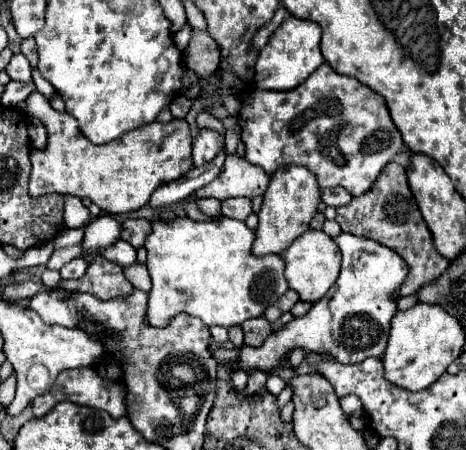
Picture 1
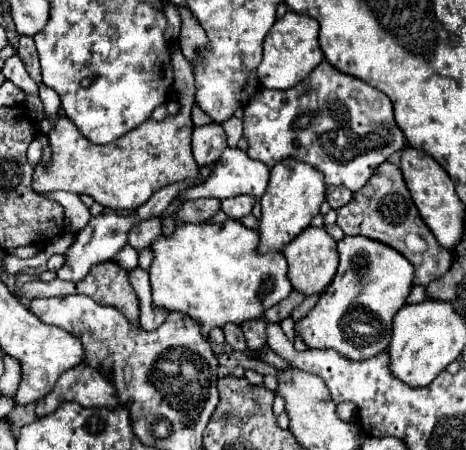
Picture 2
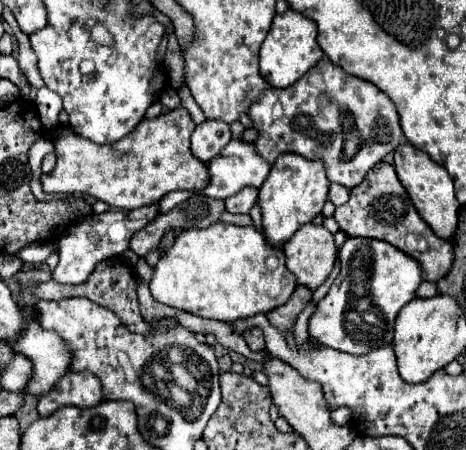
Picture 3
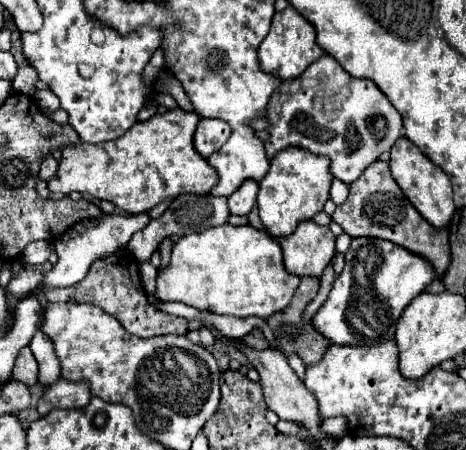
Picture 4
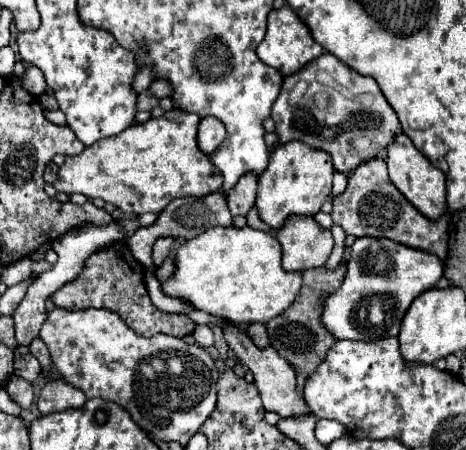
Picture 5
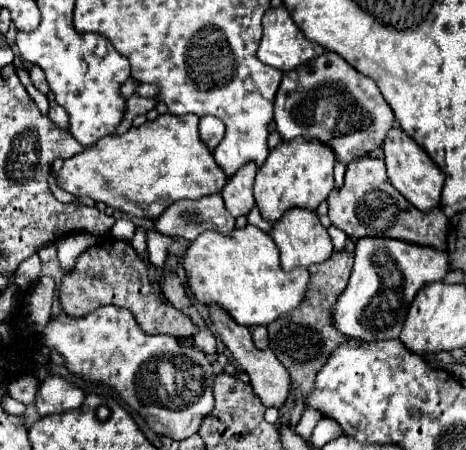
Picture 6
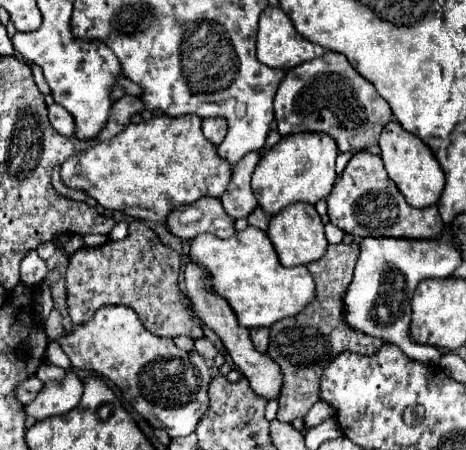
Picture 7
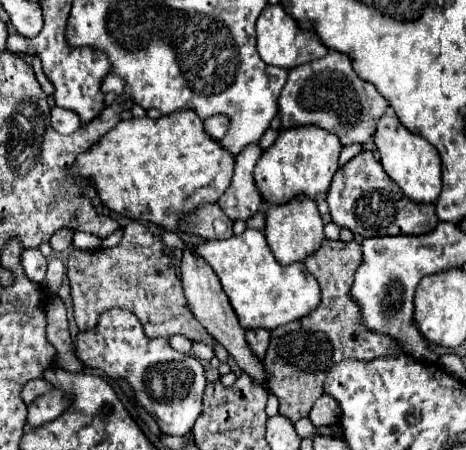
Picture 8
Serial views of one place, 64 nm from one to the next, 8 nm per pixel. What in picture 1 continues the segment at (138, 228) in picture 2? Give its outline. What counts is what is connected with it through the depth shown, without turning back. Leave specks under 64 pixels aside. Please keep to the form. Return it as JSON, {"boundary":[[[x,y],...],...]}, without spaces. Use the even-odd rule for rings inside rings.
{"boundary":[[[126,220],[122,224],[122,234],[120,236],[128,244],[132,244],[134,248],[140,248],[144,244],[148,232],[150,232],[150,222],[148,220]]]}

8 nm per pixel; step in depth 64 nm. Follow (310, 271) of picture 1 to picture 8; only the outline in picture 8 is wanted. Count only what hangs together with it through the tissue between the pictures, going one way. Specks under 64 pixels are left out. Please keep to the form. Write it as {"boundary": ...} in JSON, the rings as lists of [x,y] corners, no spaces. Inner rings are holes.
{"boundary":[[[298,196],[282,206],[268,206],[266,210],[266,240],[276,256],[276,260],[284,266],[294,262],[304,262],[308,256],[312,256],[324,242],[324,222],[320,218],[320,212],[316,208],[316,202],[312,202],[306,196]]]}

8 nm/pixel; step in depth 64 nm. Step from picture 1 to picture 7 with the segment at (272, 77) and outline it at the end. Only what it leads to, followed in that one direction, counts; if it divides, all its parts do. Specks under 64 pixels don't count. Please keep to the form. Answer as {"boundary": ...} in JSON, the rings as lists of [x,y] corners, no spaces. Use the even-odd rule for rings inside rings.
{"boundary":[[[266,8],[260,16],[256,56],[262,64],[278,70],[290,70],[302,62],[322,56],[326,50],[300,36],[282,8]]]}

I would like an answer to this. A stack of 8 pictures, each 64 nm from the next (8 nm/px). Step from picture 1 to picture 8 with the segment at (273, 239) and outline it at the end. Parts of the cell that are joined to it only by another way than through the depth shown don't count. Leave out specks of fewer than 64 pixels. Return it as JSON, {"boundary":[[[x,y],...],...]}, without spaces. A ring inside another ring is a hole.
{"boundary":[[[290,128],[282,130],[276,142],[260,156],[254,168],[254,184],[268,204],[286,204],[296,196],[310,196],[312,200],[324,196],[330,188],[332,176],[338,170],[338,156],[342,144],[322,128]]]}

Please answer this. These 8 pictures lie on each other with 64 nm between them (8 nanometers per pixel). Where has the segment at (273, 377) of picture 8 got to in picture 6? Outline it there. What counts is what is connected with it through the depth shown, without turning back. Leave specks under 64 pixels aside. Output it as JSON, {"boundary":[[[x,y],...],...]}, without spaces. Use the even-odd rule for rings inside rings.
{"boundary":[[[346,250],[332,254],[326,262],[310,266],[308,272],[310,272],[310,284],[308,284],[308,290],[306,290],[300,306],[294,308],[290,314],[284,314],[278,320],[274,320],[272,324],[268,324],[270,350],[276,352],[276,358],[290,370],[290,376],[292,376],[292,394],[290,394],[288,402],[284,404],[284,408],[280,408],[282,420],[294,410],[294,390],[300,388],[304,394],[304,400],[306,400],[308,392],[312,390],[316,372],[326,364],[326,360],[334,352],[334,348],[338,348],[340,344],[350,340],[346,336],[340,336],[340,332],[336,332],[332,328],[330,310],[332,310],[332,304],[338,300],[340,292],[346,288],[348,276],[352,272],[352,254],[348,254]]]}

